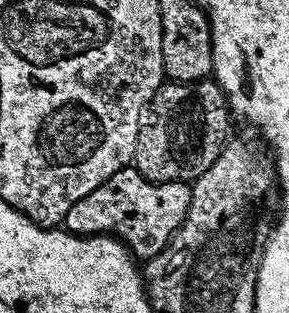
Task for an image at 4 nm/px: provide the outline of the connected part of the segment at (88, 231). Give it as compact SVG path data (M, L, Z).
M134 166L113 173L93 193L81 197L65 220L66 230L75 237L114 237L122 241L136 260L152 259L167 248L175 230L183 224L191 204L191 188L186 182L150 183Z

